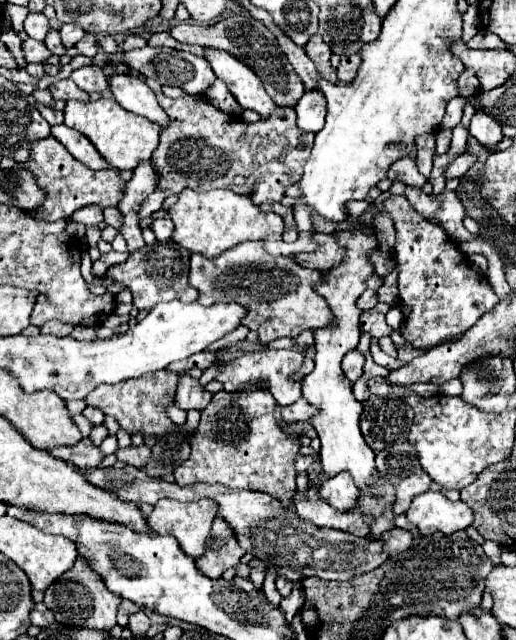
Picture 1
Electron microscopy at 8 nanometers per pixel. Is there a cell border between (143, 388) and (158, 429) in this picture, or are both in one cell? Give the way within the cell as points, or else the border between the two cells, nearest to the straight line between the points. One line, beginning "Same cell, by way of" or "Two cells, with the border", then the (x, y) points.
Same cell, by way of (151, 396)

